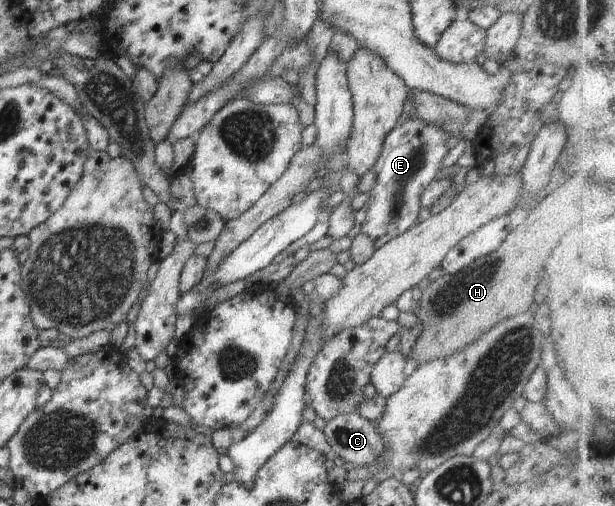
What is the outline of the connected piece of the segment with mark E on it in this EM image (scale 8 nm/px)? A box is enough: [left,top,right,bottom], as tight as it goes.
[361,118,449,249]

